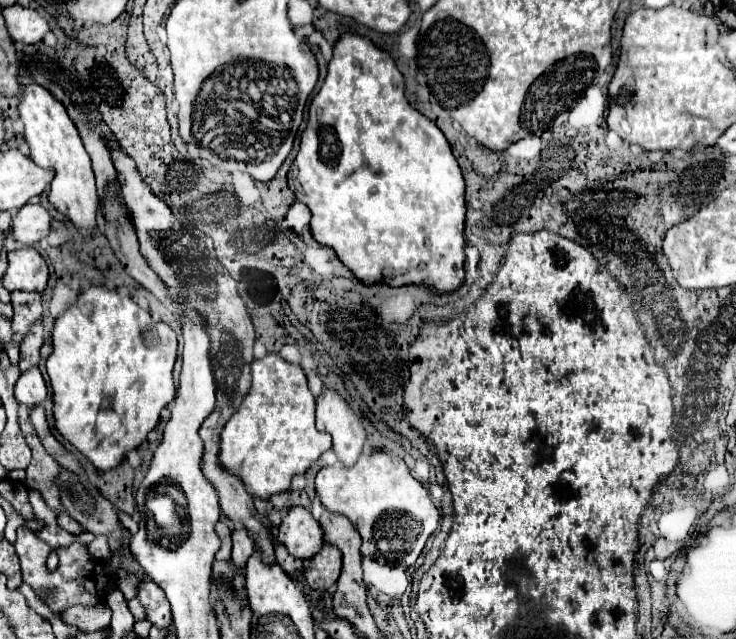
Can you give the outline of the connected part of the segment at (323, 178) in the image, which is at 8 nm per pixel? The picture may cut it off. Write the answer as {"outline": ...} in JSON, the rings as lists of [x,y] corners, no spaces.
{"outline":[[[343,33],[337,39],[325,83],[309,105],[307,127],[287,179],[297,199],[313,213],[315,241],[333,247],[359,281],[385,281],[395,287],[417,283],[437,293],[451,293],[463,283],[465,181],[461,169],[441,129],[405,99],[405,77],[391,53],[375,47],[371,39],[355,33]]]}

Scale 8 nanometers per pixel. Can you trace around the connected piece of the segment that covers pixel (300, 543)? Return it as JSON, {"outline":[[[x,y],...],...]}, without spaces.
{"outline":[[[291,507],[279,525],[277,539],[297,559],[309,559],[323,547],[323,529],[309,509]]]}

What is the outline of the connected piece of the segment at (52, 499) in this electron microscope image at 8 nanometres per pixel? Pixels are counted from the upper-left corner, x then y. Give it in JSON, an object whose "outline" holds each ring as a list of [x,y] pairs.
{"outline":[[[19,405],[19,425],[21,425],[21,433],[27,441],[27,445],[33,451],[33,461],[27,467],[31,479],[35,482],[27,487],[38,491],[43,495],[43,499],[47,501],[47,505],[55,511],[61,509],[61,497],[59,497],[59,483],[57,483],[57,475],[59,475],[59,465],[53,461],[53,457],[43,449],[35,427],[31,425],[29,419],[29,409],[25,405]]]}

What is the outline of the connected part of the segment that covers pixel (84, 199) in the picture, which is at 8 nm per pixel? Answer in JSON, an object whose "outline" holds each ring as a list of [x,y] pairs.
{"outline":[[[37,83],[25,85],[21,93],[19,103],[19,119],[25,125],[25,141],[31,151],[31,159],[43,167],[43,169],[55,169],[55,177],[51,181],[51,193],[49,201],[67,215],[77,227],[83,229],[83,235],[87,235],[95,227],[95,215],[97,215],[97,189],[95,189],[95,177],[91,171],[91,161],[87,157],[87,151],[83,149],[83,141],[79,137],[79,131],[75,129],[73,121],[67,115],[67,109],[61,101],[57,101],[51,91]]]}

